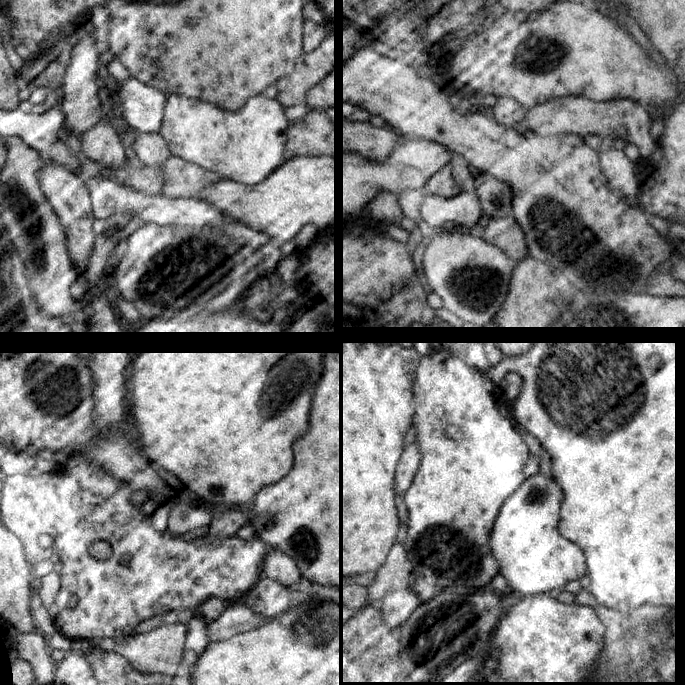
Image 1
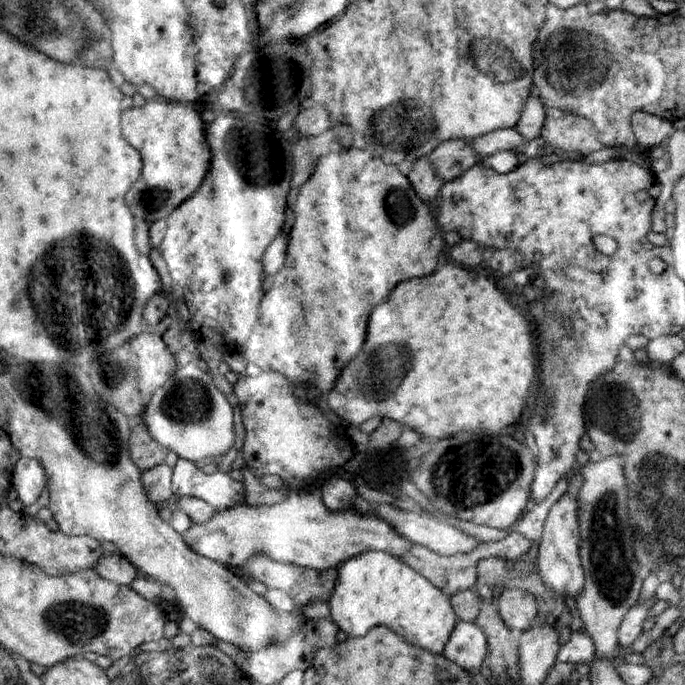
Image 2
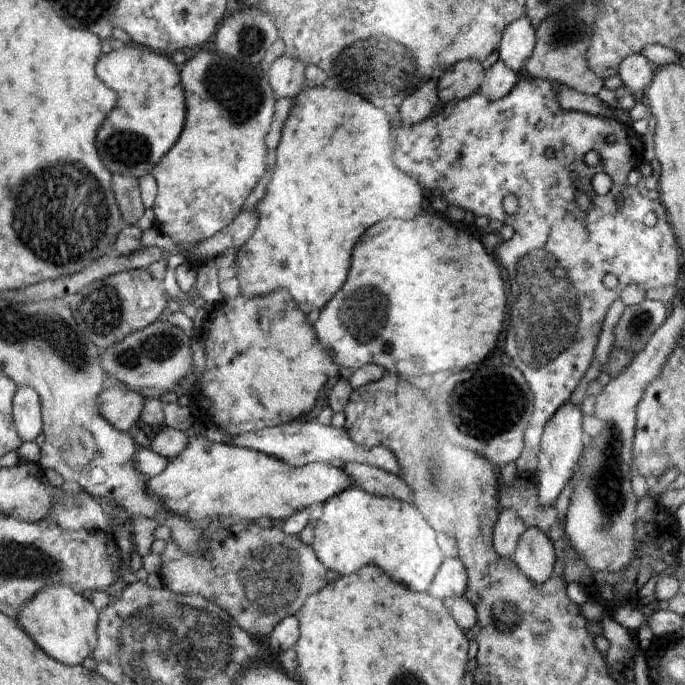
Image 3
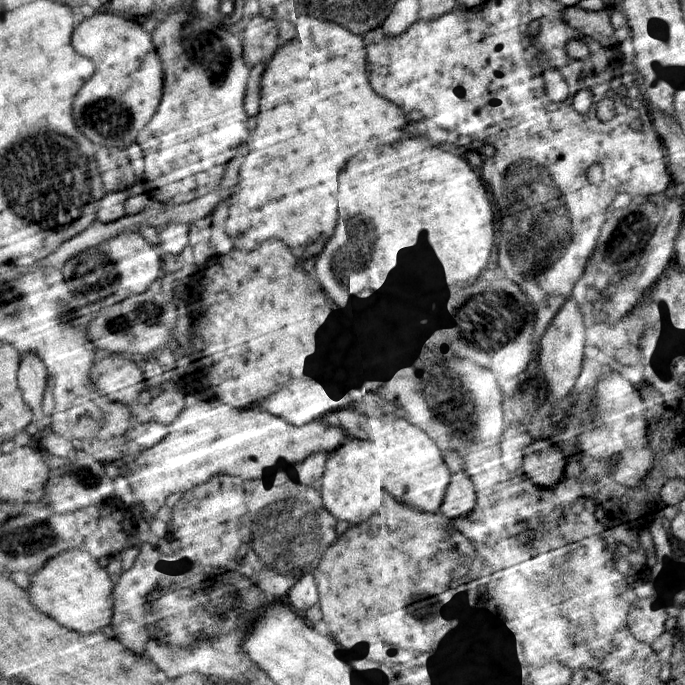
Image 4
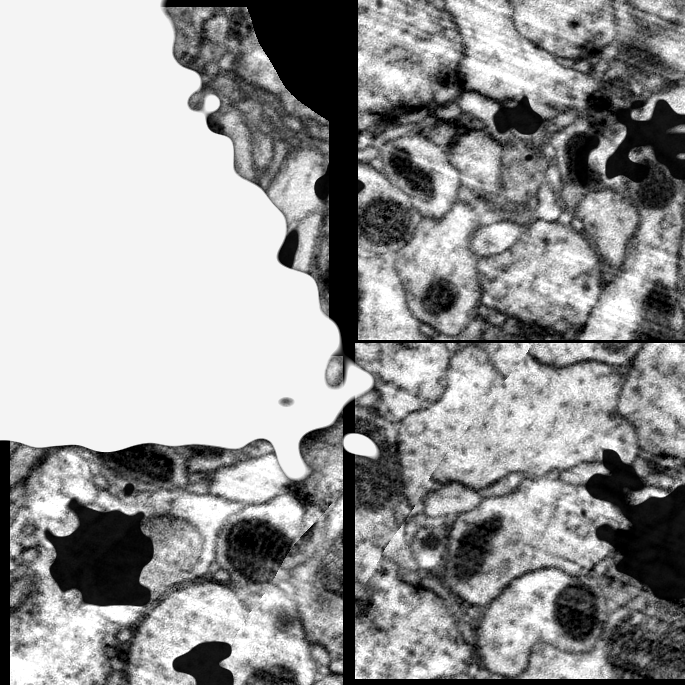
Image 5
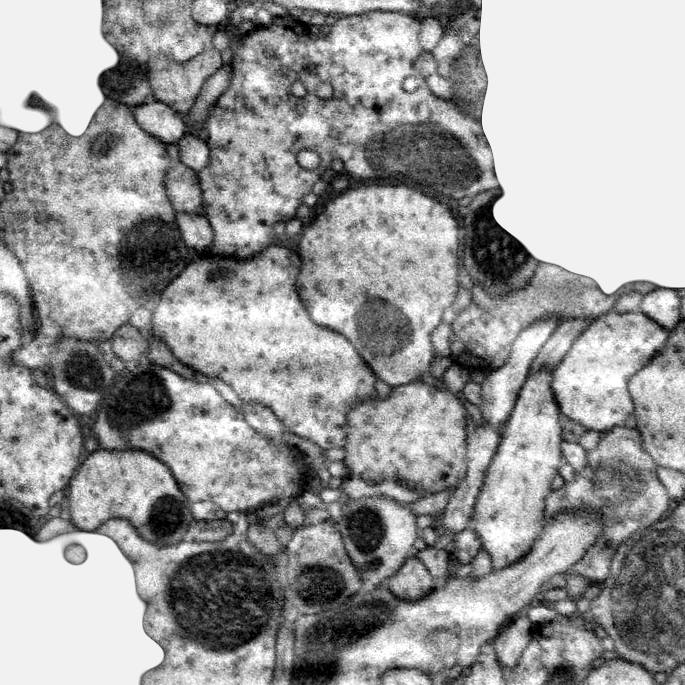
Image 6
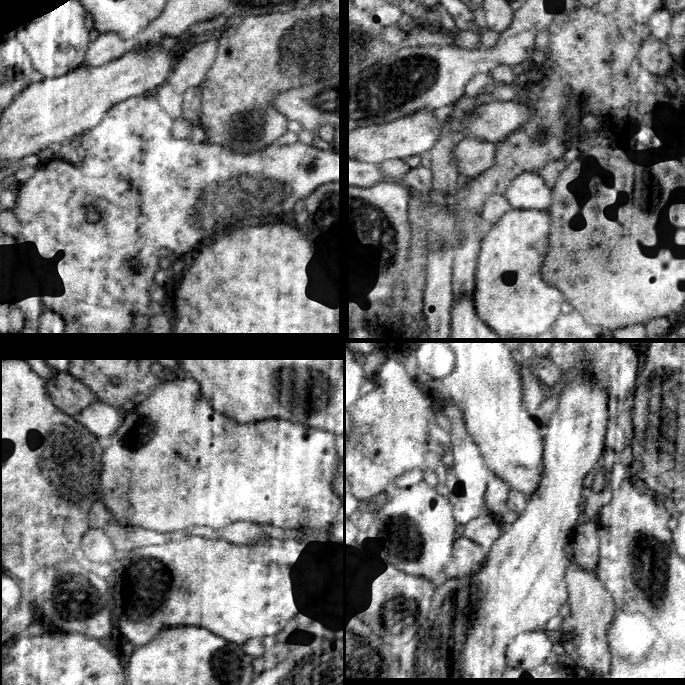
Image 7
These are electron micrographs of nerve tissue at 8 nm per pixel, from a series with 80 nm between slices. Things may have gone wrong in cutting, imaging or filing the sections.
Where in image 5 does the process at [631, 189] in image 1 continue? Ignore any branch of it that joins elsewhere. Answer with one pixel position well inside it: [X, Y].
[493, 238]

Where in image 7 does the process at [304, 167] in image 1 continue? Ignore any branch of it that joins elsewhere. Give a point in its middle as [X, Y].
[487, 384]

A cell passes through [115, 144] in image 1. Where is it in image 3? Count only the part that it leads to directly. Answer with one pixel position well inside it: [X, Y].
[509, 526]

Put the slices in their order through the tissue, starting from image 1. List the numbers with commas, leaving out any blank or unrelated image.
1, 2, 7, 6, 3, 4, 5

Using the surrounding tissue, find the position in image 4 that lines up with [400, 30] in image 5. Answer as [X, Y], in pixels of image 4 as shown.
[264, 363]

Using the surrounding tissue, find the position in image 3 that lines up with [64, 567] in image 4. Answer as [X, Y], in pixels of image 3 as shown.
[48, 594]

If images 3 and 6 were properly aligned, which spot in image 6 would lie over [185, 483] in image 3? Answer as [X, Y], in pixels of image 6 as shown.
[505, 543]

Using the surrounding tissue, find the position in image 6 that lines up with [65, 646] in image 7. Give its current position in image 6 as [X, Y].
[43, 405]

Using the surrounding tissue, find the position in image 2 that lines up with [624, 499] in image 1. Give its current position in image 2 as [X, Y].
[72, 176]

